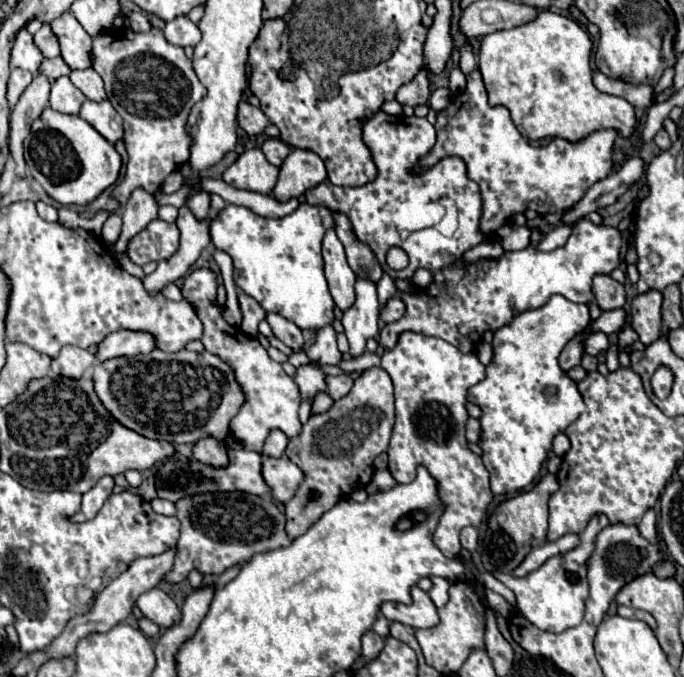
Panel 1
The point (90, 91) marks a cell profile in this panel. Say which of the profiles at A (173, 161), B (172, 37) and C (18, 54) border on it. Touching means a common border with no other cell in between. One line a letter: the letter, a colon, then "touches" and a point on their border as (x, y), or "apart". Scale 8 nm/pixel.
A: touches (102, 81)
B: apart
C: apart

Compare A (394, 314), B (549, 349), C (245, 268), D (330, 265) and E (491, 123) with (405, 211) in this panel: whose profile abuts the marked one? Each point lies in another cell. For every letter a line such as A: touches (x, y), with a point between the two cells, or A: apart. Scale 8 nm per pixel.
A: apart
B: apart
C: touches (318, 205)
D: apart
E: touches (466, 173)

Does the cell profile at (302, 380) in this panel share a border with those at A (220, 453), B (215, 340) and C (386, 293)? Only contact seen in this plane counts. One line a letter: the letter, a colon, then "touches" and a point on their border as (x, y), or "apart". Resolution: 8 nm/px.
A: apart
B: touches (297, 388)
C: apart

